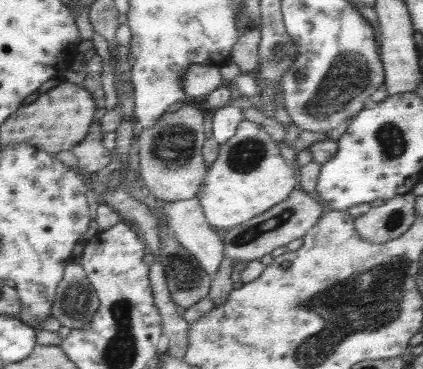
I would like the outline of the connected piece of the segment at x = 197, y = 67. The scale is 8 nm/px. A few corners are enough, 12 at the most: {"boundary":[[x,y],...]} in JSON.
{"boundary":[[193,64],[182,77],[189,97],[209,95],[221,85],[220,67]]}

